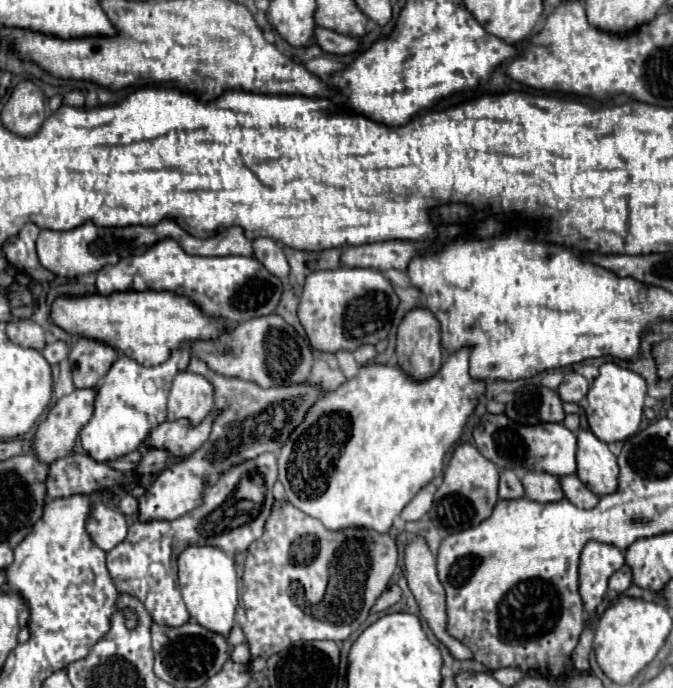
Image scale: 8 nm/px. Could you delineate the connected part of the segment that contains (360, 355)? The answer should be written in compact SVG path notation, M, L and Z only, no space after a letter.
M364 346L364 348L358 348L358 350L354 352L354 358L356 358L356 362L358 362L360 366L364 366L364 364L372 362L372 360L374 360L374 356L376 356L374 346Z

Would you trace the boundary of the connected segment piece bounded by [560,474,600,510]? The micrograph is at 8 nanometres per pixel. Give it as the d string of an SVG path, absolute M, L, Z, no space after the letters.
M576 474L560 478L560 484L562 484L562 488L564 488L566 498L568 498L572 504L576 504L578 508L590 510L590 508L594 508L594 506L598 504L598 500L600 500L596 494L592 494L592 492L580 482L580 478L578 478Z

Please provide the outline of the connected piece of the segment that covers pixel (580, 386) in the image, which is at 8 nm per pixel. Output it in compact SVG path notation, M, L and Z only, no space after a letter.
M568 372L558 388L562 402L580 402L588 394L588 380L578 372Z

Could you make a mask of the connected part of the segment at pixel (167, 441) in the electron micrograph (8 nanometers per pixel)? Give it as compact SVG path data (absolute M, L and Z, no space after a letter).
M212 414L206 416L204 422L198 424L196 428L192 428L188 420L162 422L148 434L146 446L166 450L172 458L188 458L208 440L210 428L212 428Z

